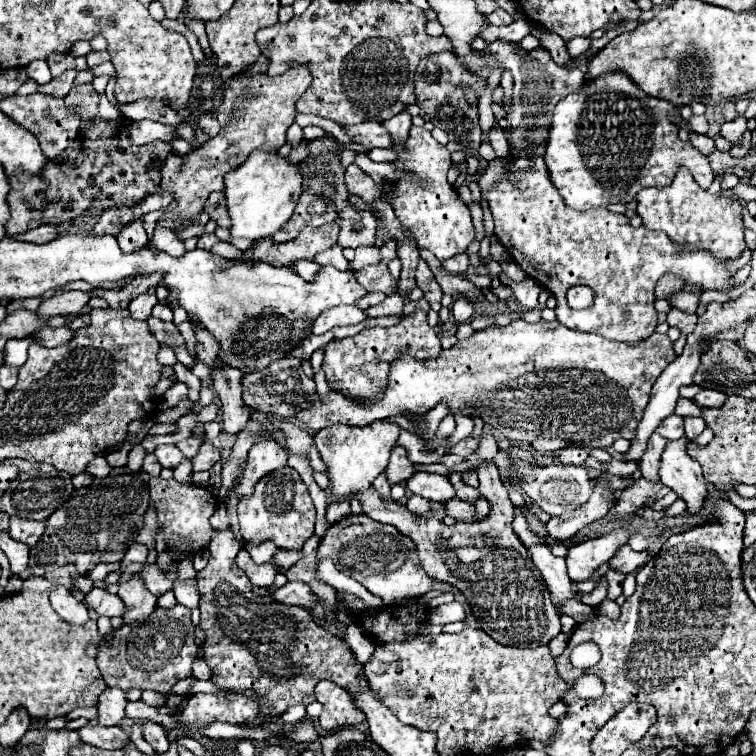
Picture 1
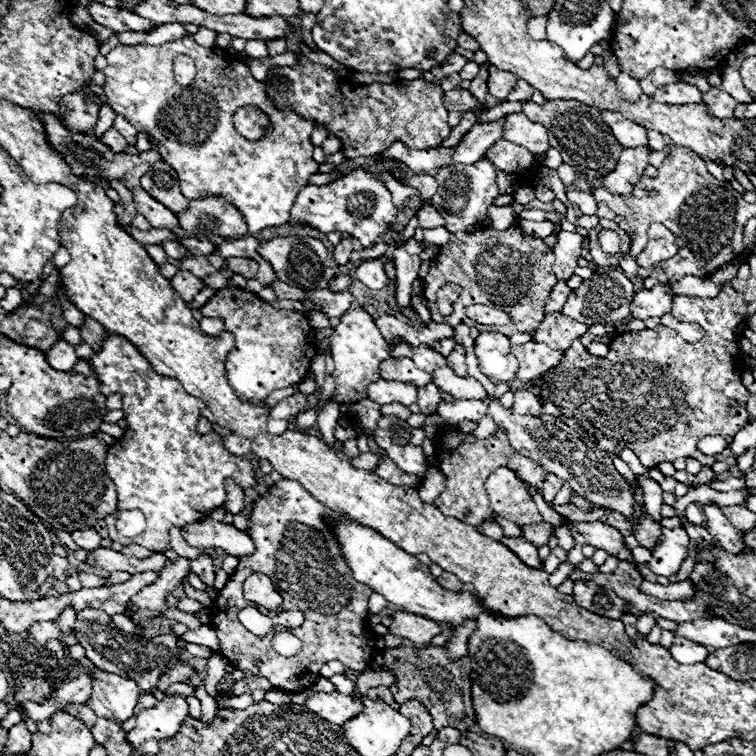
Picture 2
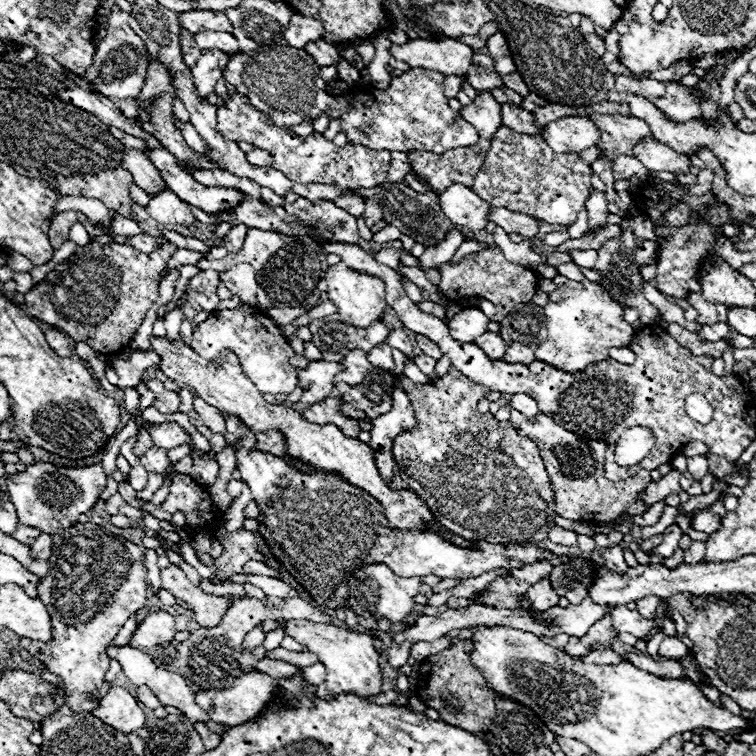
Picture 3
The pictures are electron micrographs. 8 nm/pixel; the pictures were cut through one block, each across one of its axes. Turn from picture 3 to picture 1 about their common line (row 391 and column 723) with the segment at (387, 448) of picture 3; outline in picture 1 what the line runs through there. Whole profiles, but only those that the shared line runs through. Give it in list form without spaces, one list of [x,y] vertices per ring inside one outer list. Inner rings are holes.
[[[700,390],[694,396],[694,402],[704,408],[718,408],[724,404],[724,400],[726,400],[726,394],[718,392],[718,390]]]

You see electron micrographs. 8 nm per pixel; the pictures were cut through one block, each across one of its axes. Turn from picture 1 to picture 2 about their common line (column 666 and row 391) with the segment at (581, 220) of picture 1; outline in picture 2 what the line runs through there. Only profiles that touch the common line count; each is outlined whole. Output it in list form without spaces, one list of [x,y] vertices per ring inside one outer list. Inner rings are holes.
[[[240,288],[218,290],[202,314],[210,318],[222,318],[224,330],[236,336],[236,344],[226,358],[228,382],[238,396],[246,400],[266,400],[274,390],[282,386],[294,386],[304,380],[316,354],[314,328],[306,322],[306,316],[292,310],[276,310],[256,294]]]

